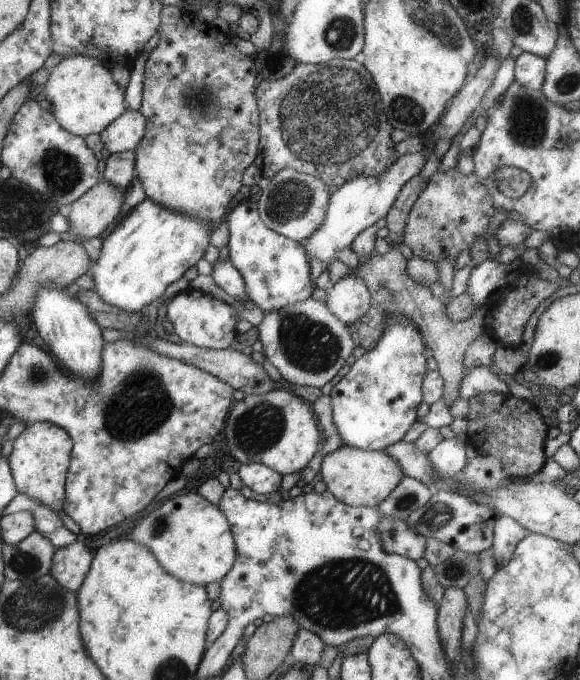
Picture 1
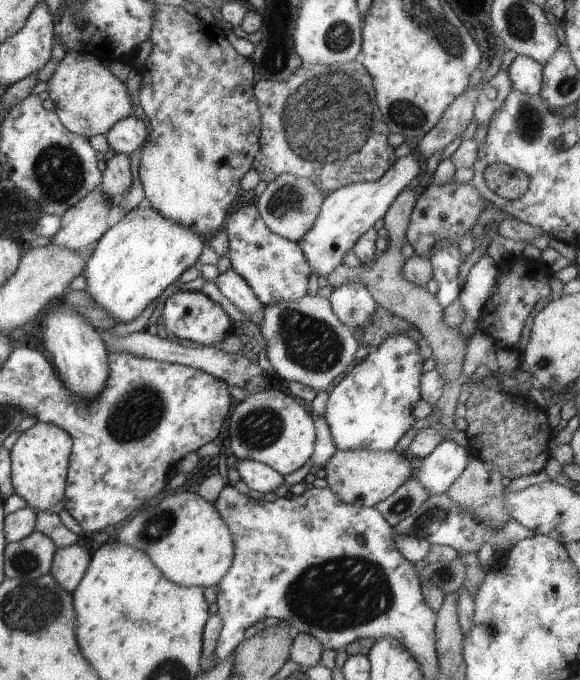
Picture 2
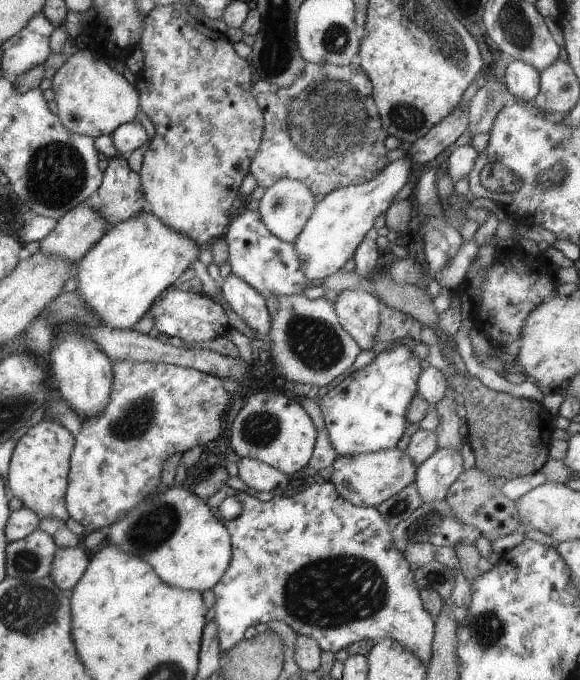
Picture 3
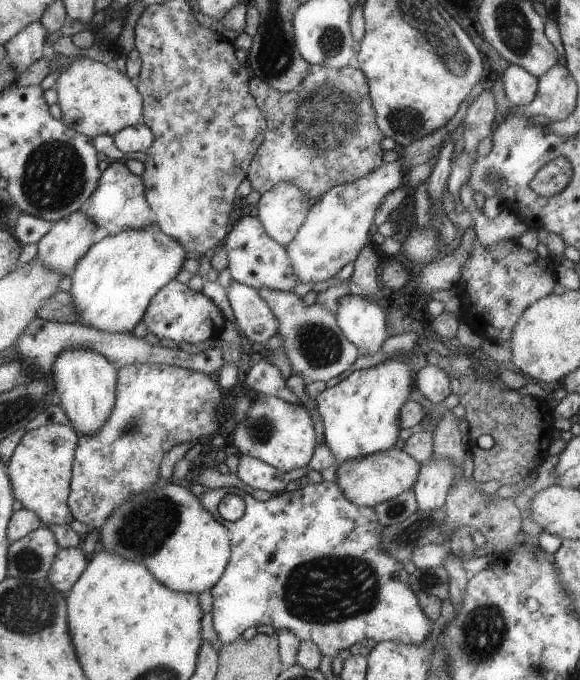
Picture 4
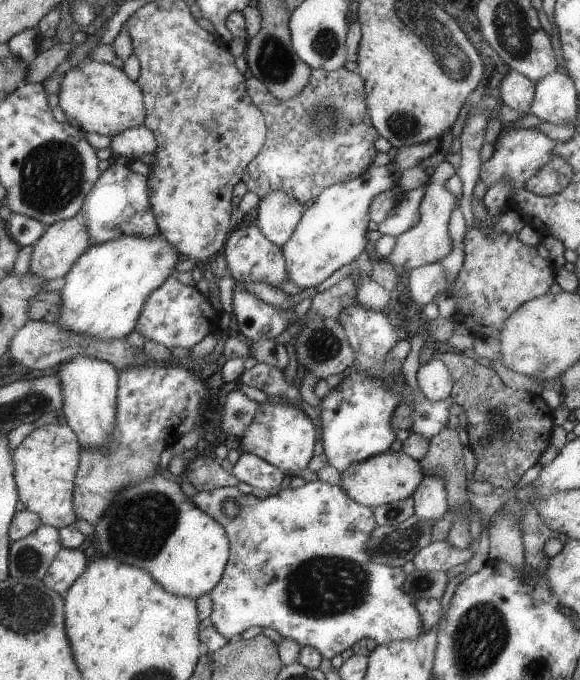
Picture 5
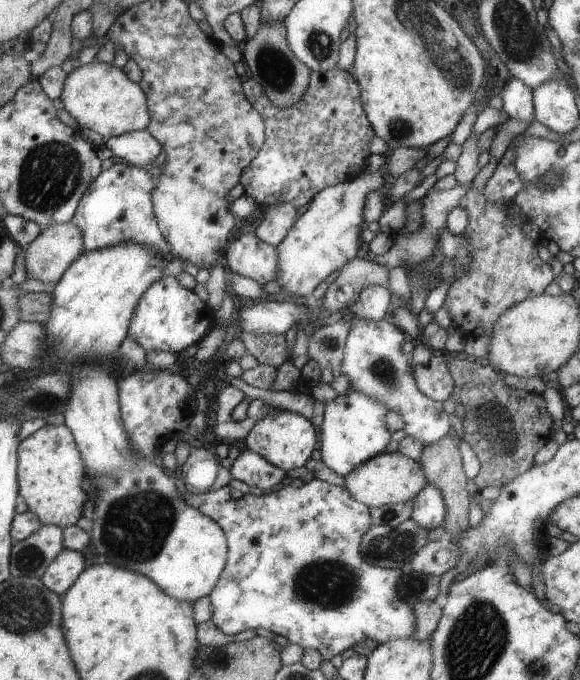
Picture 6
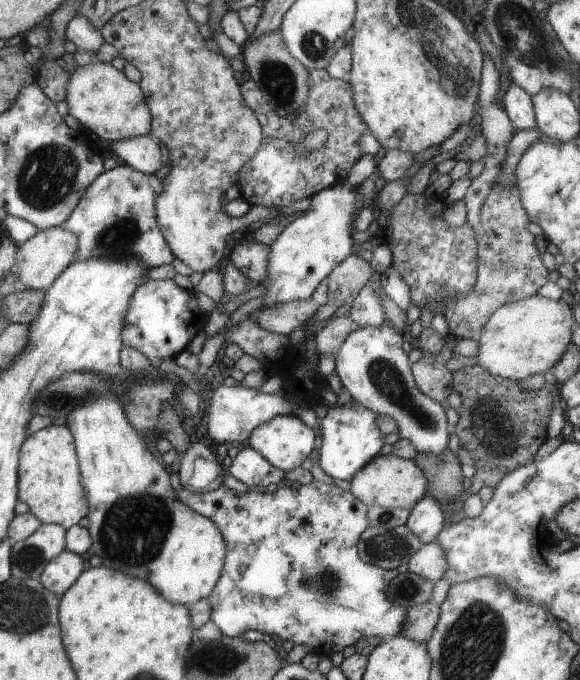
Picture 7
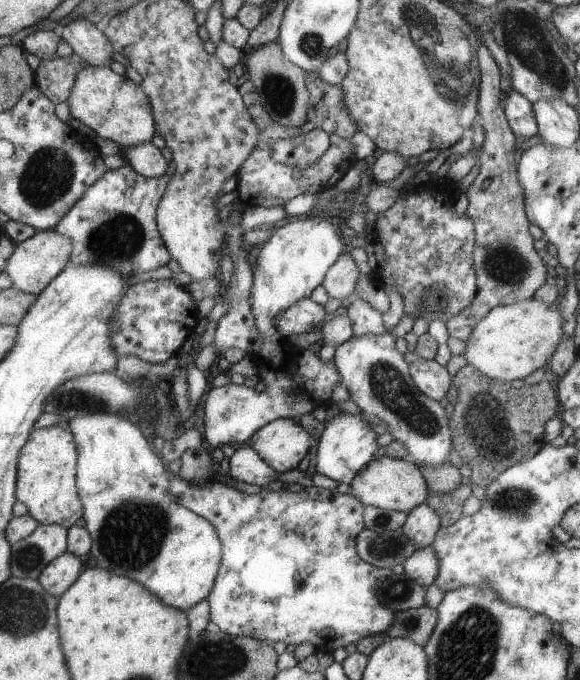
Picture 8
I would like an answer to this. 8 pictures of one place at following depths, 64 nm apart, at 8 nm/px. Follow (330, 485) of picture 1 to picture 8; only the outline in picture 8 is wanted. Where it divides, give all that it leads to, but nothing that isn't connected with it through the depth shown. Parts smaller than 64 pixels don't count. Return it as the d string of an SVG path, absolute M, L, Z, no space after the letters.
M381 456L372 458L349 483L349 495L354 496L364 506L371 505L387 511L411 512L421 502L426 502L428 490L420 469L407 459Z

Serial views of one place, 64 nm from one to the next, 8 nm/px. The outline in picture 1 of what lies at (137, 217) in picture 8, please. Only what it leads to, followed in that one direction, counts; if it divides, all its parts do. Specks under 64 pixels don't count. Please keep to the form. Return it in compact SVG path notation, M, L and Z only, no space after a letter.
M134 150L106 154L104 170L100 174L100 180L105 180L115 188L125 189L131 182L131 178L135 176L133 171Z

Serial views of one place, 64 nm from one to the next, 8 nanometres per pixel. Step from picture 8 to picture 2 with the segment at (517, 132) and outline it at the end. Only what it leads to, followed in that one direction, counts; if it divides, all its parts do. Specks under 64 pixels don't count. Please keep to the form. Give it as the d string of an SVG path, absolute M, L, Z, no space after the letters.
M516 55L507 67L507 74L511 80L511 88L517 92L525 92L529 95L538 94L543 65L529 56Z

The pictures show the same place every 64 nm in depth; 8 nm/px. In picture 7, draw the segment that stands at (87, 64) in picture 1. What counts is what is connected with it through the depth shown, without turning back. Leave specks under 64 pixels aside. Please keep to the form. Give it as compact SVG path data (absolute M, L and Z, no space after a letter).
M93 61L71 70L64 100L68 114L97 140L111 143L150 133L150 113L138 84L128 80L110 64Z

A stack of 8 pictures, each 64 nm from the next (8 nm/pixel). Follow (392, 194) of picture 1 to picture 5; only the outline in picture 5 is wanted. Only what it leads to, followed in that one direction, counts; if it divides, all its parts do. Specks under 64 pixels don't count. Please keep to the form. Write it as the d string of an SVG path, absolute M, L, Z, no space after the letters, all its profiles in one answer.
M391 163L373 166L353 180L324 188L310 201L293 234L280 246L287 270L287 281L303 289L317 286L338 268L351 264L365 248L370 248L365 237L369 228L373 227L369 221L368 207L373 196L395 187L396 175Z

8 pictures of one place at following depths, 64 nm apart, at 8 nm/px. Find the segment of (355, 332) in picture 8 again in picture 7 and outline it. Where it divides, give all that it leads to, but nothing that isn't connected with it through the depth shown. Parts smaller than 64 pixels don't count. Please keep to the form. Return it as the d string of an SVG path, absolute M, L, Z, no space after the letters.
M378 276L371 277L349 302L347 317L360 328L381 327L384 323L379 291L381 290Z

